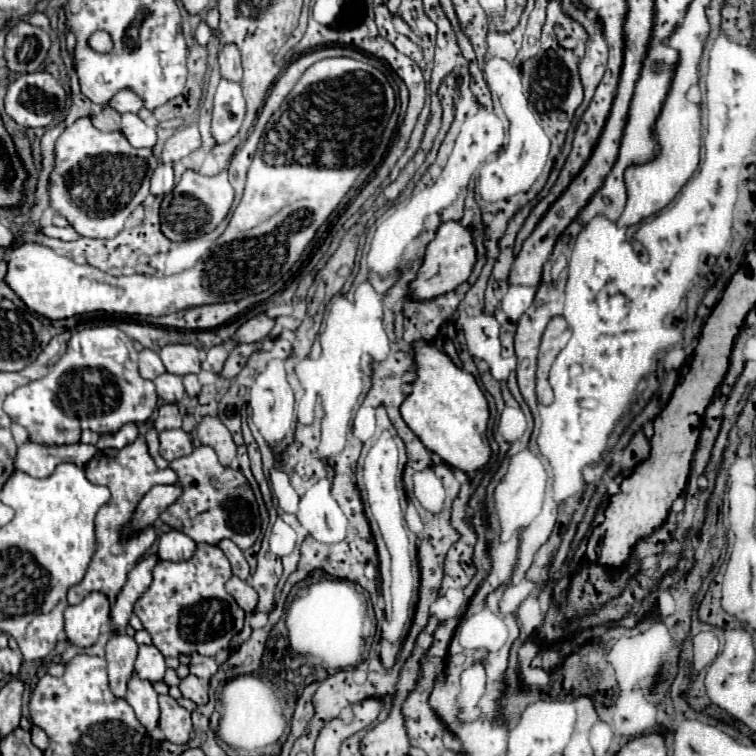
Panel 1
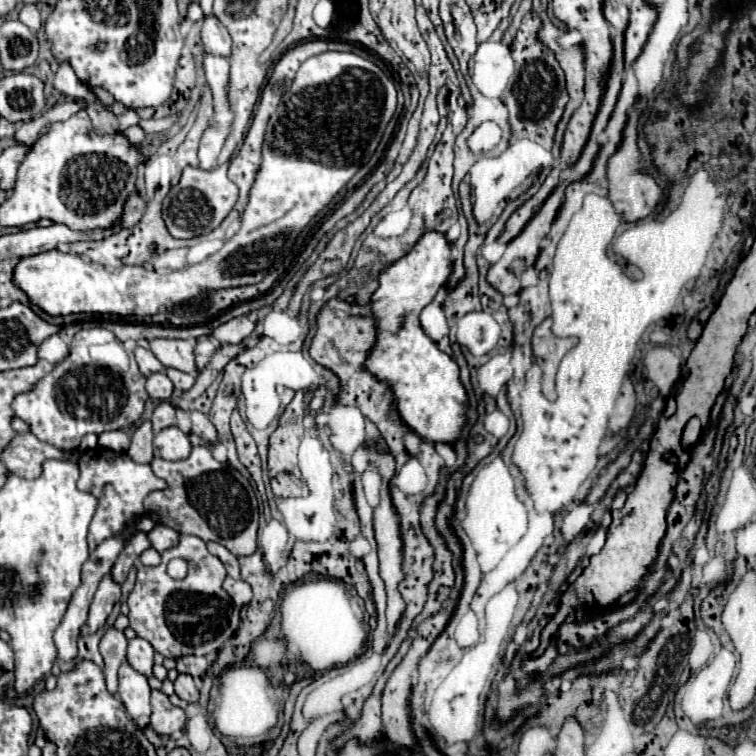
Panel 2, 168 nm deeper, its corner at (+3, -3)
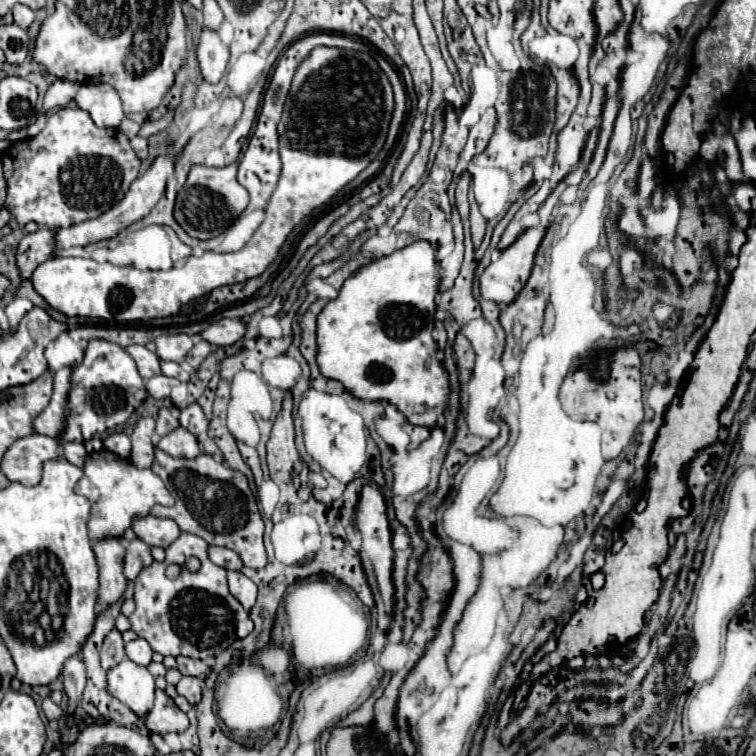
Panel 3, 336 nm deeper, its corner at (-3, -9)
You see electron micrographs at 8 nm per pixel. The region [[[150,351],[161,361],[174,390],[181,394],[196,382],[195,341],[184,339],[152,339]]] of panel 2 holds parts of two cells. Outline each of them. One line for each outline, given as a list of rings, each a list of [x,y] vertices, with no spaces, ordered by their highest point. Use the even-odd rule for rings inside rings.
[[[152,339],[150,351],[161,361],[164,369],[177,369],[197,376],[195,361],[195,341],[184,339]]]
[[[166,368],[165,372],[171,379],[171,382],[173,382],[174,390],[179,394],[191,389],[195,385],[196,376],[170,368]]]

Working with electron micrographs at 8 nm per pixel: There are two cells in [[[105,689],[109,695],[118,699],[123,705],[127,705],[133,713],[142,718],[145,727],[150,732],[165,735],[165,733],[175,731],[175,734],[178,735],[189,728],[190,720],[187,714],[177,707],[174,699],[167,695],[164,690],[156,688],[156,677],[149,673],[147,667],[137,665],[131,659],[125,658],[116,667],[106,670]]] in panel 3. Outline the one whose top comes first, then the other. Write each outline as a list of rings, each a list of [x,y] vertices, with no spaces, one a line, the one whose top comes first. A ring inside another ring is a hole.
[[[125,658],[106,670],[106,691],[143,718],[153,708],[156,677],[147,667]]]
[[[155,689],[154,705],[142,718],[145,727],[150,732],[165,735],[175,731],[179,734],[189,728],[190,720],[184,711],[181,711],[167,693],[162,689]]]

